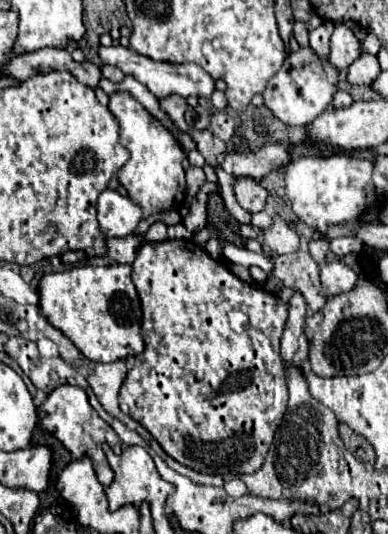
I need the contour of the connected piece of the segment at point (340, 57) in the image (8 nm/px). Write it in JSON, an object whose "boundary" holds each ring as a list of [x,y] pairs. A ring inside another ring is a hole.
{"boundary":[[[336,25],[332,39],[330,39],[330,63],[344,71],[350,63],[354,63],[358,57],[362,55],[360,51],[360,41],[356,39],[356,35],[344,27],[344,25]]]}

